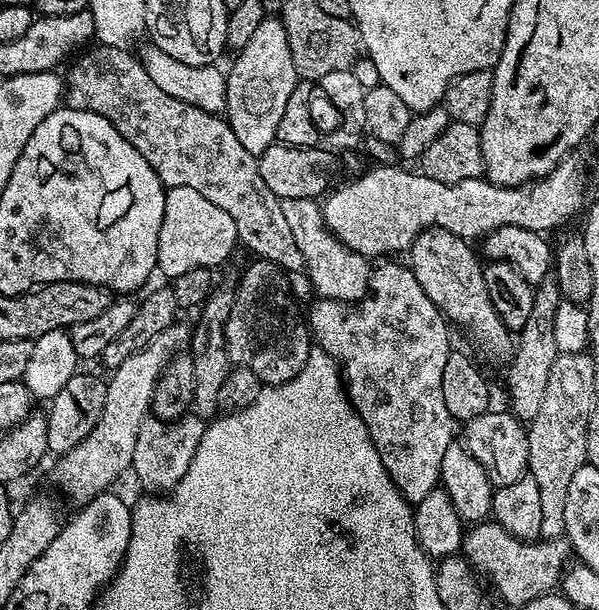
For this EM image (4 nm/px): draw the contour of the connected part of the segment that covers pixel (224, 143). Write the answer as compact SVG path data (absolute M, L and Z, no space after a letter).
M134 53L127 58L127 66L125 66L127 74L131 72L135 76L133 78L135 82L127 84L127 94L113 94L111 78L105 78L105 82L103 82L103 80L99 80L101 76L97 76L97 72L91 74L87 70L91 70L91 68L87 68L87 64L81 66L75 76L75 80L79 82L77 90L65 92L65 102L70 109L93 108L94 114L101 110L101 116L103 116L103 112L107 112L105 120L109 120L109 124L113 124L113 128L117 128L117 132L121 132L121 136L125 136L125 140L129 140L129 144L133 144L133 148L137 148L137 152L141 152L141 156L145 156L145 160L149 160L149 168L153 168L153 172L157 172L164 187L194 188L197 192L201 192L201 196L213 200L213 204L217 204L217 208L225 211L233 219L233 224L237 224L239 242L247 245L255 253L256 259L277 264L291 276L295 276L298 270L300 273L304 269L305 263L301 256L296 227L292 226L291 220L285 216L283 202L273 192L269 192L269 184L265 184L265 180L261 180L258 157L249 153L242 146L241 140L237 140L237 136L233 136L233 128L227 122L226 117L210 114L193 104L185 104L185 100L177 100L173 96L161 92L161 88L157 88L157 84L153 84L153 80L149 80L149 72L145 72L143 63Z

